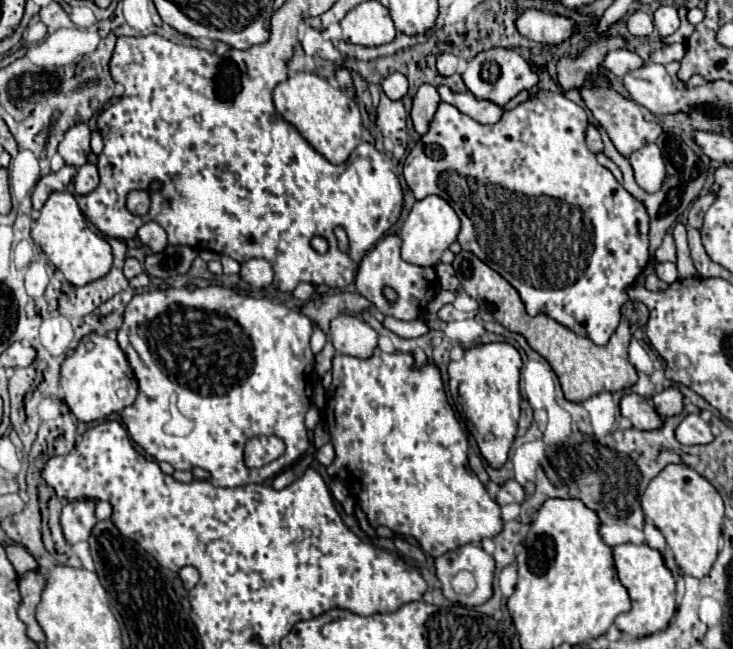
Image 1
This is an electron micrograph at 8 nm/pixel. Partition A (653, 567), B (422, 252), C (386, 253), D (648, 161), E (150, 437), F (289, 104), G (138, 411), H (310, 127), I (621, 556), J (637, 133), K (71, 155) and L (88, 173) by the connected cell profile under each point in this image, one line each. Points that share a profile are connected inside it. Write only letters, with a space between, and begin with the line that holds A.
A I
B
C
D
E G
F H
J
K
L

